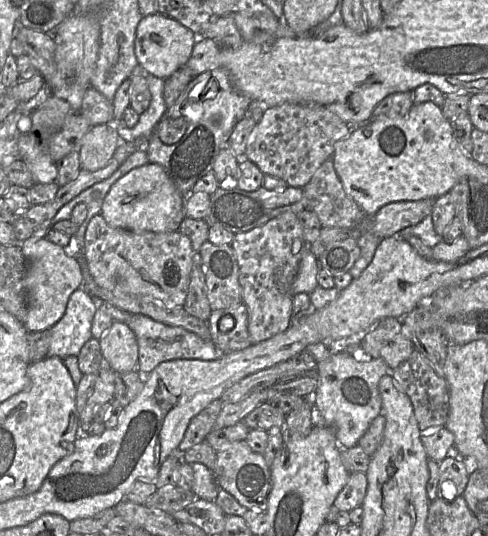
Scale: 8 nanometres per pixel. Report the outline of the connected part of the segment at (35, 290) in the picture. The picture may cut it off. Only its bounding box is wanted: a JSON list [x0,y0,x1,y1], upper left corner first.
[20,238,81,331]

